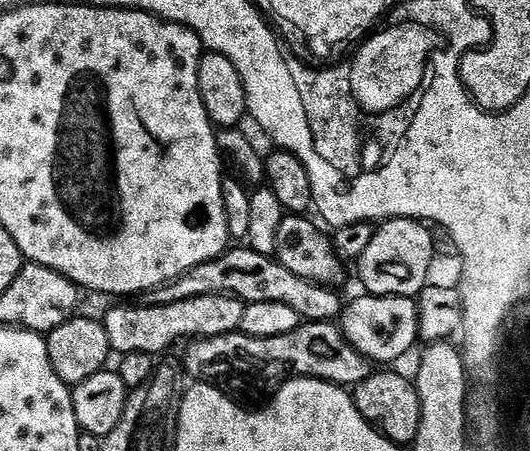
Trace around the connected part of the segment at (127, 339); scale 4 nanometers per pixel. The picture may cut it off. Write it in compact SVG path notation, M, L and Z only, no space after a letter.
M226 294L198 295L181 302L167 303L165 306L148 306L143 303L116 303L116 306L102 317L106 335L110 339L112 353L150 353L159 355L179 341L191 342L201 337L217 337L235 333L242 323L245 303L237 297Z

